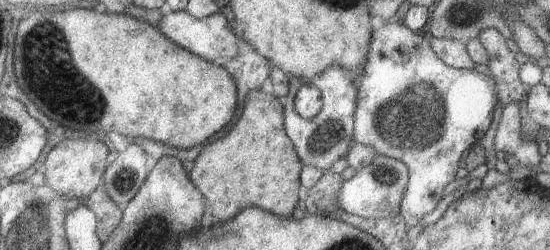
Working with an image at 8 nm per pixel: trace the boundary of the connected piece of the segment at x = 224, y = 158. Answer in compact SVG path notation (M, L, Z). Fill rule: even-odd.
M253 90L243 108L233 131L201 151L196 166L188 172L191 181L212 203L217 221L229 221L251 206L293 217L297 191L304 188L301 181L304 165L286 130L286 107L274 93Z

